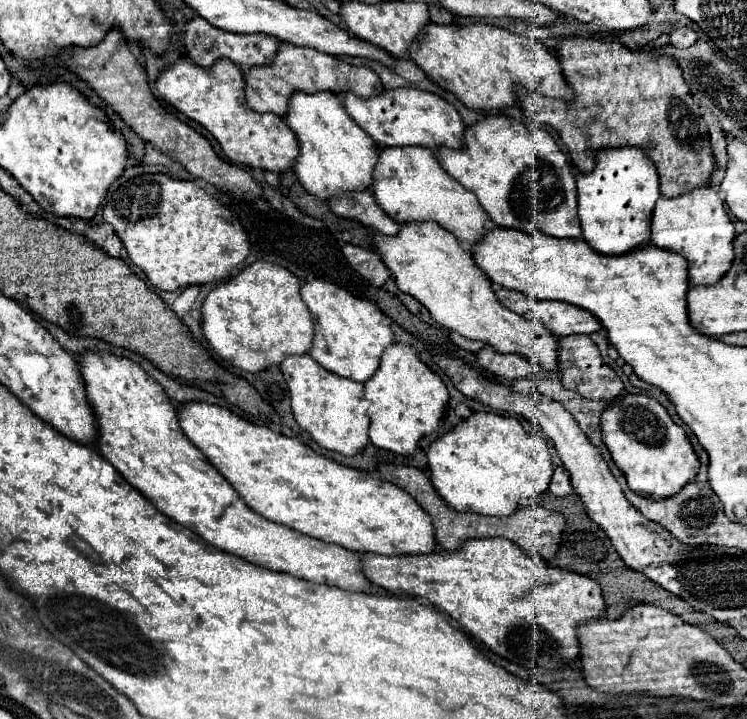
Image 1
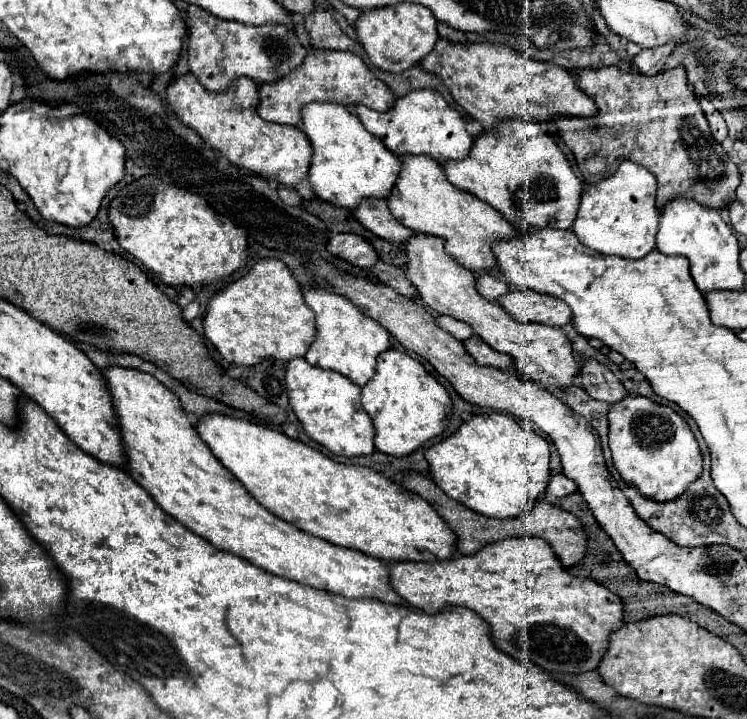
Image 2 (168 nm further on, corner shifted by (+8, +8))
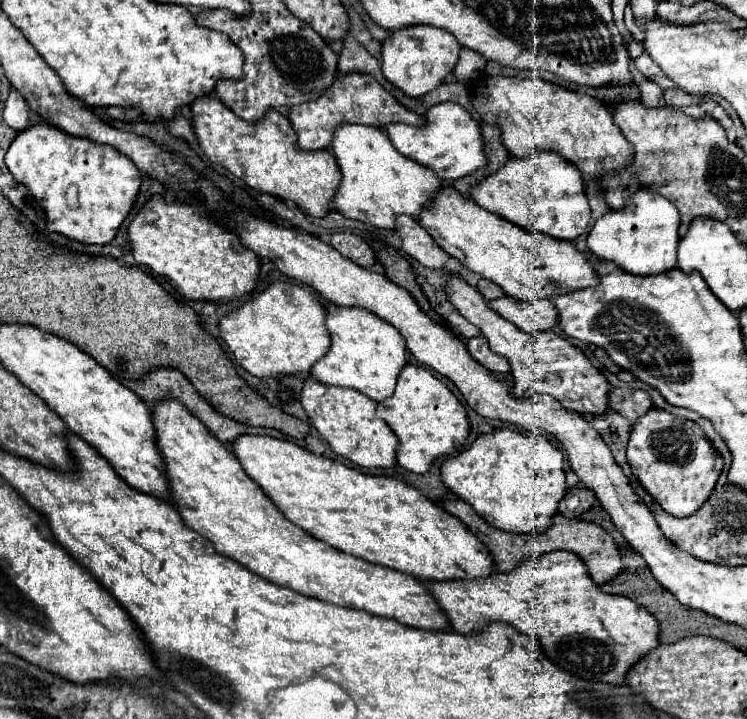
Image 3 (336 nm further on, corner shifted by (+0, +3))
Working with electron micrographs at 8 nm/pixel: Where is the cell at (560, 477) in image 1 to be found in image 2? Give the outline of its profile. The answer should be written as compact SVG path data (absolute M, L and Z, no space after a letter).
M553 474L551 482L545 490L545 500L555 504L557 500L561 500L561 498L573 494L573 492L577 492L577 486L575 486L573 480L569 480L565 474Z

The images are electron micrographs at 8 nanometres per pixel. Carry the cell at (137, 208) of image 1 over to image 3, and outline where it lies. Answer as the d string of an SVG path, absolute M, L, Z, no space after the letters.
M151 195L131 219L127 233L135 261L171 279L171 285L185 299L229 301L249 293L257 283L259 257L235 233L225 231L193 205L167 203L161 195Z

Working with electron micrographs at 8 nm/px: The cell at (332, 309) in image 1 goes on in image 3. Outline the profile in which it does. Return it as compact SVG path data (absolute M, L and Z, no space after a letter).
M329 305L325 313L325 327L331 333L331 347L327 355L311 367L311 375L327 385L357 389L373 401L383 401L393 395L397 375L407 363L405 341L393 325L383 323L377 315L357 307Z

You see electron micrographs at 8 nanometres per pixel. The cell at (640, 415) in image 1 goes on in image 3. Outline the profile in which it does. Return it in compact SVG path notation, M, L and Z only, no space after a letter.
M649 409L629 431L627 461L643 489L673 517L689 517L711 495L723 469L723 459L715 453L703 429L693 421L679 427L667 423L665 411Z

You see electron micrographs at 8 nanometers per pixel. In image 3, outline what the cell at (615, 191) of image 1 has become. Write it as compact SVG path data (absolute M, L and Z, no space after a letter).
M649 187L637 189L619 211L607 211L587 235L587 247L599 259L613 261L633 275L655 275L677 265L679 211Z

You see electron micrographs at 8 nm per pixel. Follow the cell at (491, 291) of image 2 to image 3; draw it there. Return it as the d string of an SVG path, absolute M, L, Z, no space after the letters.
M481 279L481 281L477 283L477 289L481 291L481 295L483 295L487 301L493 301L493 299L499 299L501 295L505 295L501 287L497 287L495 283L491 283L491 281L487 281L487 279Z

